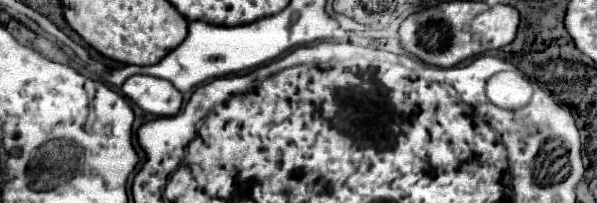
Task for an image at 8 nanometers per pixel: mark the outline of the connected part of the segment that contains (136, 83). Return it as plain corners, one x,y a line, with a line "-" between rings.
130,76
122,92
154,116
174,116
182,106
182,94
170,82
154,76

